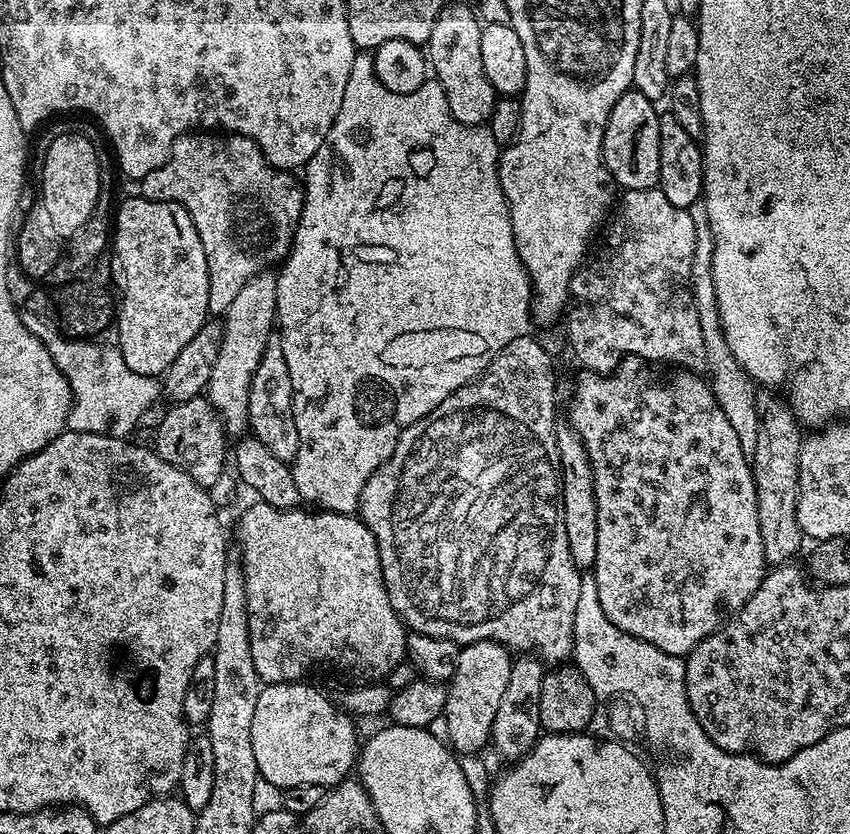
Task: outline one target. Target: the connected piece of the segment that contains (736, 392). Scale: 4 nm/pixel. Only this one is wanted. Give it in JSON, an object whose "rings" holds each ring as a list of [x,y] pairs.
{"rings":[[[703,199],[695,200],[688,213],[694,218],[694,262],[692,263],[692,293],[695,298],[695,308],[698,310],[698,318],[702,327],[703,353],[702,360],[706,362],[708,368],[708,381],[715,394],[715,400],[719,408],[726,414],[730,421],[730,426],[738,434],[742,450],[749,456],[754,452],[754,447],[758,440],[758,422],[760,419],[757,414],[757,387],[755,381],[749,378],[741,368],[741,364],[734,358],[733,351],[726,343],[725,332],[721,328],[720,315],[717,310],[717,295],[714,294],[714,284],[712,276],[713,264],[713,234],[710,230],[709,215]]]}

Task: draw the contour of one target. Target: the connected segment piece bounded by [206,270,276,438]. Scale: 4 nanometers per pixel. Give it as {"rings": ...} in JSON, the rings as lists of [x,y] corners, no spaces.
{"rings":[[[265,270],[250,278],[242,290],[238,290],[234,302],[230,302],[228,311],[222,317],[224,337],[218,350],[218,358],[210,370],[210,378],[206,389],[206,399],[212,403],[214,410],[220,414],[224,422],[225,433],[229,437],[239,438],[245,435],[248,428],[248,387],[254,378],[254,370],[258,370],[258,362],[262,358],[262,350],[267,346],[269,338],[274,335],[276,324],[276,276]]]}

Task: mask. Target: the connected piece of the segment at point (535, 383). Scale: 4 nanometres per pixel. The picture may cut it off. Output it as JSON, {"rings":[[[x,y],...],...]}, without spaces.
{"rings":[[[531,335],[519,336],[514,338],[501,352],[492,359],[492,367],[481,376],[476,377],[466,386],[462,386],[446,402],[442,402],[434,411],[423,420],[414,422],[398,438],[398,446],[394,446],[394,454],[382,467],[366,482],[366,486],[360,495],[360,506],[358,515],[364,524],[374,534],[378,542],[378,554],[382,562],[382,578],[386,582],[386,590],[390,594],[390,604],[394,606],[396,613],[403,620],[405,629],[411,630],[415,634],[426,634],[430,638],[446,638],[453,640],[455,644],[461,646],[482,642],[483,640],[493,640],[498,642],[503,648],[511,650],[516,654],[535,654],[543,660],[545,665],[559,666],[572,656],[572,635],[574,634],[574,610],[578,610],[578,590],[580,589],[581,569],[576,567],[575,562],[570,558],[570,546],[566,546],[566,522],[564,521],[564,510],[560,506],[560,459],[558,458],[558,446],[556,445],[556,426],[558,417],[556,417],[556,368],[552,365],[552,356],[539,344],[532,340]]]}

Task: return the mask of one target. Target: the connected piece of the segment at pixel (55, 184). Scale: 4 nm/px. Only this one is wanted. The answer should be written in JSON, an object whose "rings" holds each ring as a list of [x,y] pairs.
{"rings":[[[64,132],[48,144],[44,161],[40,164],[40,196],[46,214],[54,221],[61,238],[73,236],[81,226],[86,226],[86,218],[94,214],[94,206],[102,195],[100,188],[100,160],[96,148],[80,132]]]}

